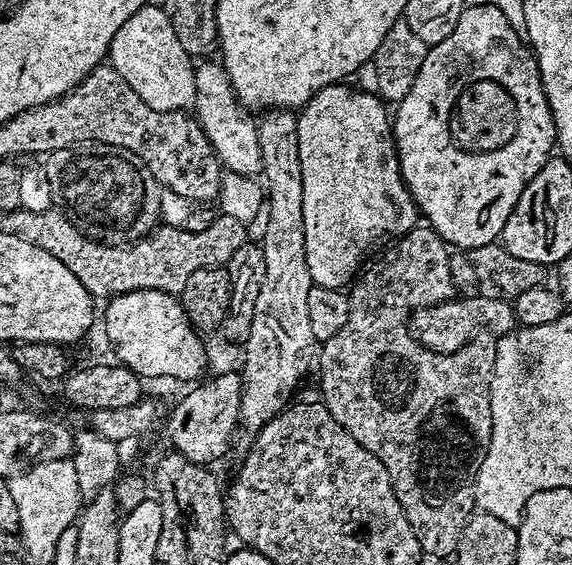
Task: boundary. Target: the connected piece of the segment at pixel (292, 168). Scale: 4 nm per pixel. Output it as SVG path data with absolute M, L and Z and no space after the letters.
M282 109L277 113L266 113L262 120L258 119L256 126L258 131L258 143L260 153L262 154L262 170L261 174L266 175L266 183L264 182L264 195L268 200L268 225L265 226L264 237L260 242L262 252L264 253L264 277L258 286L256 293L256 301L254 302L254 312L252 313L252 329L248 333L248 337L244 340L244 348L246 347L246 361L243 367L240 367L240 374L243 379L242 395L250 395L250 391L274 391L274 409L278 413L285 408L287 401L291 398L290 393L297 385L300 377L305 373L309 363L311 366L312 355L310 359L309 347L315 346L312 337L312 328L308 321L308 289L311 287L310 274L308 273L308 265L306 264L306 254L304 253L304 213L302 209L302 201L304 191L302 189L302 174L300 173L300 149L298 148L298 121L297 118L289 110Z

